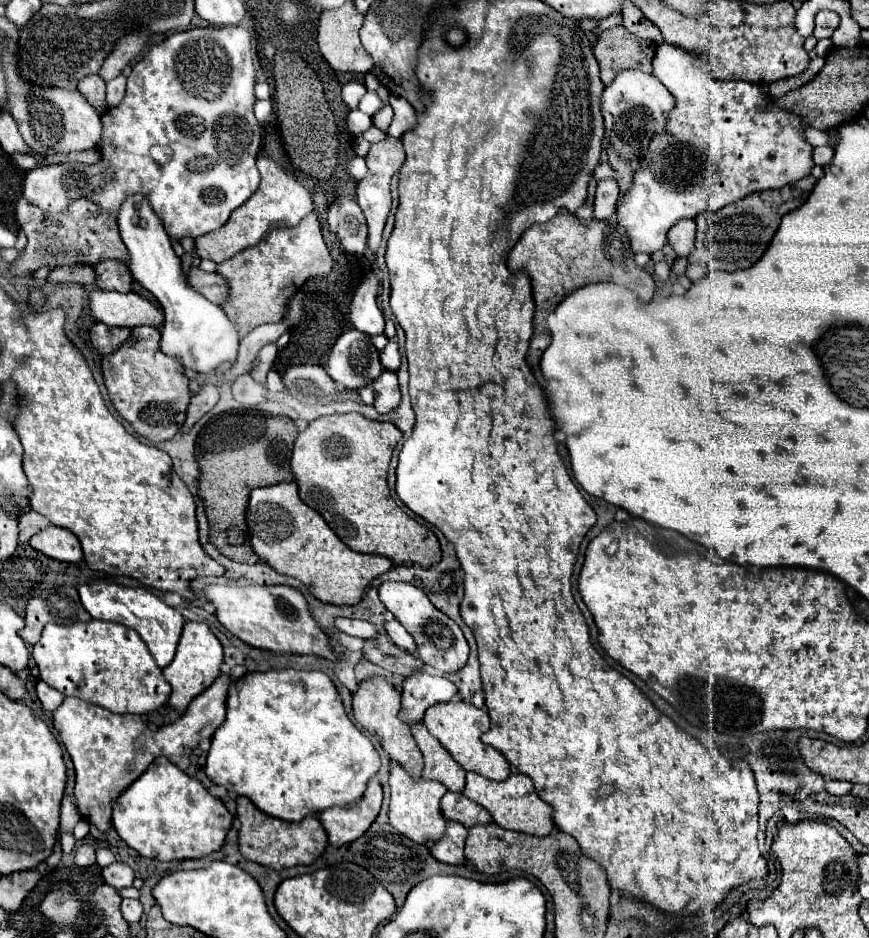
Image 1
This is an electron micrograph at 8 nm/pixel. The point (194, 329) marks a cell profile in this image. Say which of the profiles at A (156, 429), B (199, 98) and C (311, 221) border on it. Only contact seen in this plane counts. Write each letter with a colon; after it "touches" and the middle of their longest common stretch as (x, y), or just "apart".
A: touches (167, 354)
B: touches (152, 210)
C: touches (231, 321)

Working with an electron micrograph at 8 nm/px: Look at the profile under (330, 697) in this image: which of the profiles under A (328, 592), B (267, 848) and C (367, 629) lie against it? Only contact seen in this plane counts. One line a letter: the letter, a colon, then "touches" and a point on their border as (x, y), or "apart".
A: apart
B: touches (270, 814)
C: apart

